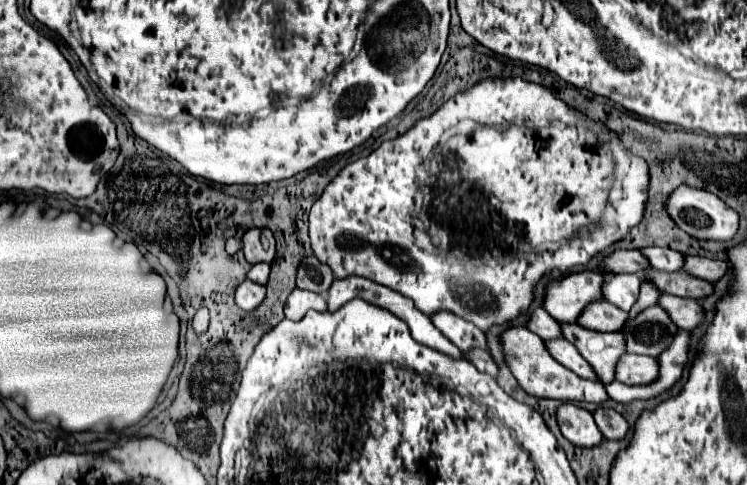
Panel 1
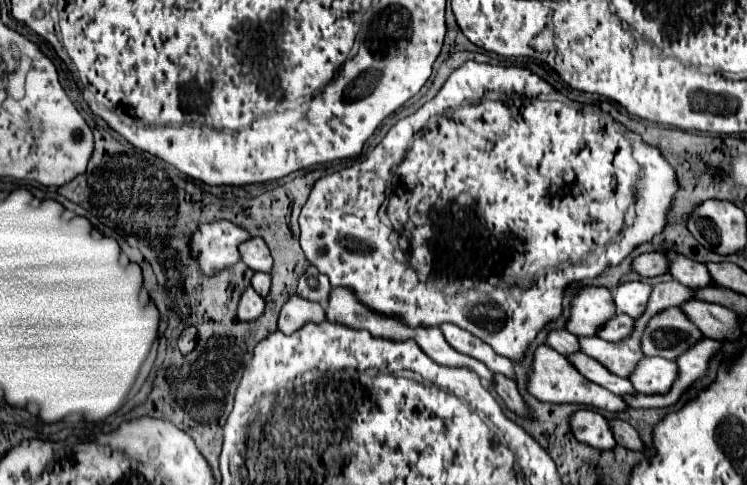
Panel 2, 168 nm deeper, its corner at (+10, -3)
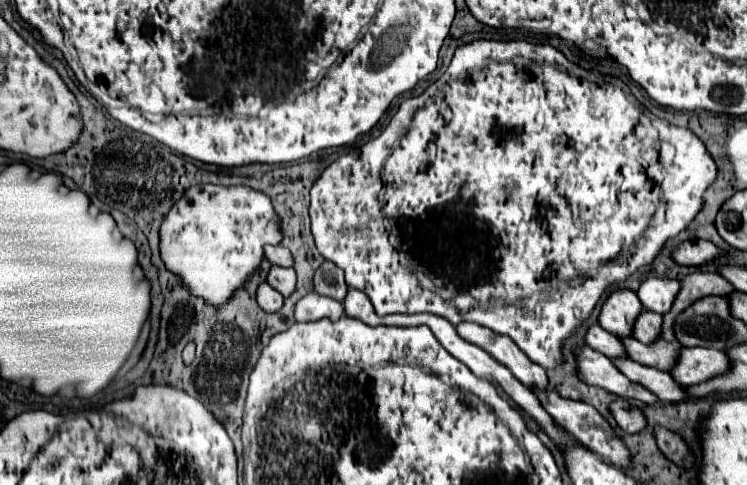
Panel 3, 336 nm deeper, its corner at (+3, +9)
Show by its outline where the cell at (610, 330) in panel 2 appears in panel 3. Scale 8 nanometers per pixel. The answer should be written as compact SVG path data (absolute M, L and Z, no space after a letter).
M643 310L635 322L633 322L633 338L637 338L643 344L651 344L651 340L661 330L661 316L651 310Z

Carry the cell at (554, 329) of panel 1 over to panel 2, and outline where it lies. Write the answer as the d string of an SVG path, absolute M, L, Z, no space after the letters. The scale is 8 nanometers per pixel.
M554 330L548 334L548 344L558 350L560 354L568 356L568 354L576 354L580 352L580 342L578 342L578 336L570 334L568 330Z

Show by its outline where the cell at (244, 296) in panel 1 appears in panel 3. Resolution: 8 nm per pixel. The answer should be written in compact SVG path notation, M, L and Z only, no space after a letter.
M261 282L257 288L257 304L265 312L277 312L283 306L283 296L275 288L271 288L267 282Z

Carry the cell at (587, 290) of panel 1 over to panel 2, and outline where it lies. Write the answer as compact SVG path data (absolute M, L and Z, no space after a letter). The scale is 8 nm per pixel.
M582 286L572 300L568 332L578 336L596 336L596 332L616 316L616 304L608 288Z

